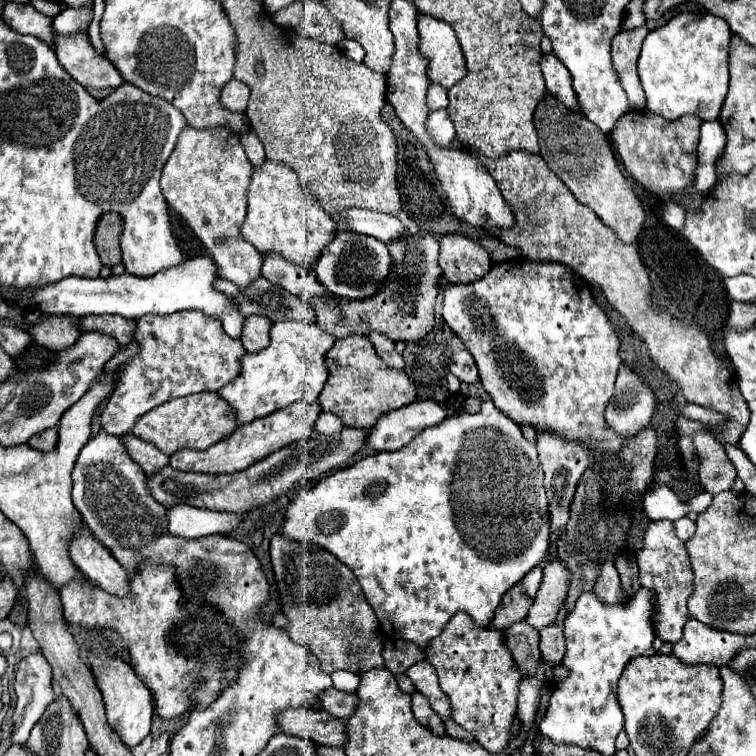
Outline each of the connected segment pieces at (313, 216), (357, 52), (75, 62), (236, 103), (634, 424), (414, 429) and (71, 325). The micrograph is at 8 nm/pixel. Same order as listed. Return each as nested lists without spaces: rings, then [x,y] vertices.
[[[264,160],[262,166],[256,166],[246,198],[248,210],[240,226],[240,236],[242,240],[252,242],[262,256],[278,254],[292,264],[300,264],[300,268],[314,268],[322,248],[336,236],[334,220],[320,208],[318,200],[304,190],[296,170],[286,164]]]
[[[344,38],[344,40],[338,42],[338,48],[340,48],[348,58],[352,58],[354,62],[362,62],[364,56],[366,56],[364,48],[362,48],[356,40],[348,40],[348,38]]]
[[[88,34],[56,36],[54,46],[60,64],[78,84],[86,88],[118,88],[124,82],[104,56],[98,58],[88,42]]]
[[[234,78],[224,86],[220,102],[224,106],[228,106],[228,110],[232,110],[232,112],[245,112],[248,98],[250,98],[250,88],[244,82]]]
[[[626,364],[620,366],[616,378],[614,396],[606,408],[606,424],[622,438],[632,438],[646,426],[654,416],[656,394],[654,388],[644,384],[642,378],[632,372]]]
[[[418,400],[396,412],[388,412],[388,416],[380,416],[372,428],[366,432],[366,446],[380,450],[400,450],[410,440],[416,438],[428,426],[440,424],[448,412],[434,400]]]
[[[52,316],[40,324],[34,324],[28,332],[36,344],[48,350],[66,350],[76,344],[76,338],[82,336],[78,320],[70,316]]]

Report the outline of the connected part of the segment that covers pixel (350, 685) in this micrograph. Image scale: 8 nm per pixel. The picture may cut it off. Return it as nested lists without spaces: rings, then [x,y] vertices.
[[[332,672],[332,682],[334,682],[334,688],[336,690],[342,690],[342,692],[354,692],[360,684],[360,676],[354,674],[354,672]]]

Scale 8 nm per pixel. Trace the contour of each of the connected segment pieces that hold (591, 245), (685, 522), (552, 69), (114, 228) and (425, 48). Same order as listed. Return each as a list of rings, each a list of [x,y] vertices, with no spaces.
[[[462,146],[464,152],[468,152],[470,156],[476,156],[480,160],[480,164],[484,164],[484,168],[488,168],[490,176],[496,180],[506,204],[512,208],[514,214],[514,224],[504,230],[504,228],[492,228],[492,234],[496,238],[500,238],[504,244],[512,246],[512,248],[520,248],[522,256],[534,262],[558,262],[568,266],[572,272],[580,274],[580,278],[584,278],[590,284],[598,284],[606,296],[606,300],[628,320],[628,324],[634,328],[634,332],[646,342],[648,352],[652,356],[652,360],[660,366],[660,370],[664,370],[666,374],[670,374],[680,392],[684,394],[684,398],[692,404],[700,404],[706,408],[714,408],[722,414],[728,416],[728,422],[720,428],[716,428],[726,442],[730,444],[738,444],[740,434],[744,432],[744,428],[748,426],[748,418],[750,418],[750,410],[746,400],[742,398],[738,384],[734,382],[732,374],[722,366],[722,362],[712,354],[710,350],[710,340],[708,336],[698,328],[698,326],[682,326],[678,324],[670,314],[664,314],[656,308],[652,308],[650,304],[650,280],[648,274],[642,266],[642,260],[638,256],[638,250],[634,244],[624,244],[616,232],[612,232],[612,228],[608,228],[592,208],[580,204],[572,192],[560,182],[560,178],[546,166],[546,162],[542,160],[540,154],[532,154],[532,152],[524,152],[524,150],[510,150],[506,152],[502,158],[486,158],[482,156],[478,150],[470,148],[470,146]]]
[[[684,516],[684,518],[678,518],[678,520],[674,522],[674,528],[676,528],[676,536],[678,536],[682,542],[686,542],[686,540],[696,532],[696,522],[690,520],[688,516]]]
[[[544,54],[540,60],[540,68],[546,80],[546,88],[554,96],[558,96],[558,100],[564,102],[568,108],[578,108],[578,100],[572,90],[572,76],[568,68],[554,54]]]
[[[116,212],[102,214],[98,228],[96,228],[96,248],[100,254],[100,260],[106,266],[116,266],[122,262],[122,250],[120,250],[120,236],[124,230],[124,220]]]
[[[418,16],[418,50],[428,60],[428,80],[444,88],[466,76],[466,62],[460,42],[450,24],[430,16]]]

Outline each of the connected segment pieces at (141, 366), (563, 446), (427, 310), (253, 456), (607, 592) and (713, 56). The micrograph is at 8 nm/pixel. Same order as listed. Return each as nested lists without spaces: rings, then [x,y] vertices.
[[[196,310],[170,316],[146,314],[138,320],[134,340],[140,344],[140,352],[122,366],[120,384],[100,416],[102,428],[114,436],[128,434],[144,412],[166,400],[194,392],[218,392],[218,388],[240,376],[240,360],[246,354],[242,342],[226,336],[218,320]]]
[[[536,432],[536,442],[538,442],[538,456],[540,456],[540,464],[542,470],[546,474],[546,492],[548,492],[548,504],[550,504],[550,514],[552,514],[552,536],[550,536],[550,552],[548,554],[556,554],[556,540],[558,534],[564,530],[566,522],[568,522],[568,514],[570,514],[570,502],[576,490],[576,484],[580,480],[580,476],[584,474],[584,470],[590,466],[592,462],[592,448],[582,448],[582,444],[576,442],[568,442],[568,440],[560,440],[560,436],[552,434],[552,432]]]
[[[408,232],[408,238],[388,244],[388,250],[394,258],[394,268],[386,280],[386,288],[370,300],[352,300],[340,304],[308,300],[314,306],[318,326],[324,332],[332,334],[334,338],[344,338],[352,334],[364,334],[370,328],[386,334],[394,342],[420,342],[424,336],[432,334],[438,280],[442,276],[442,270],[438,266],[438,238],[432,238],[428,232],[422,232],[420,238]]]
[[[294,402],[282,410],[276,410],[274,414],[268,414],[260,420],[254,420],[252,424],[240,426],[232,436],[226,440],[220,440],[218,444],[212,444],[208,450],[180,450],[170,456],[170,466],[184,472],[206,472],[206,474],[228,474],[236,470],[244,470],[250,464],[266,458],[268,454],[298,442],[302,438],[308,438],[314,432],[314,420],[318,418],[320,406],[318,404],[306,404],[306,402]]]
[[[620,552],[613,554],[612,558],[608,558],[604,564],[602,564],[602,570],[600,570],[600,576],[596,580],[596,586],[594,586],[594,594],[606,602],[606,604],[620,604],[622,600],[622,590],[620,590],[620,578],[618,578],[618,572],[614,568],[614,560],[616,555]]]
[[[682,12],[668,24],[652,30],[638,58],[638,74],[646,92],[646,110],[668,120],[696,114],[700,120],[718,120],[728,92],[728,24],[710,12]]]

